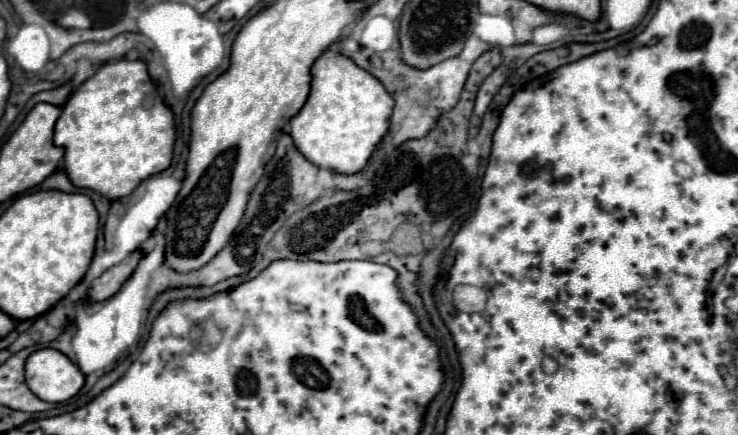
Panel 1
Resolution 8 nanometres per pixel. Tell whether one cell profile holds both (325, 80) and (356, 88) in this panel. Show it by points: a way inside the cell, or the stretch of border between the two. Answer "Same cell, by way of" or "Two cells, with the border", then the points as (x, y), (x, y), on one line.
Same cell, by way of (342, 94)

